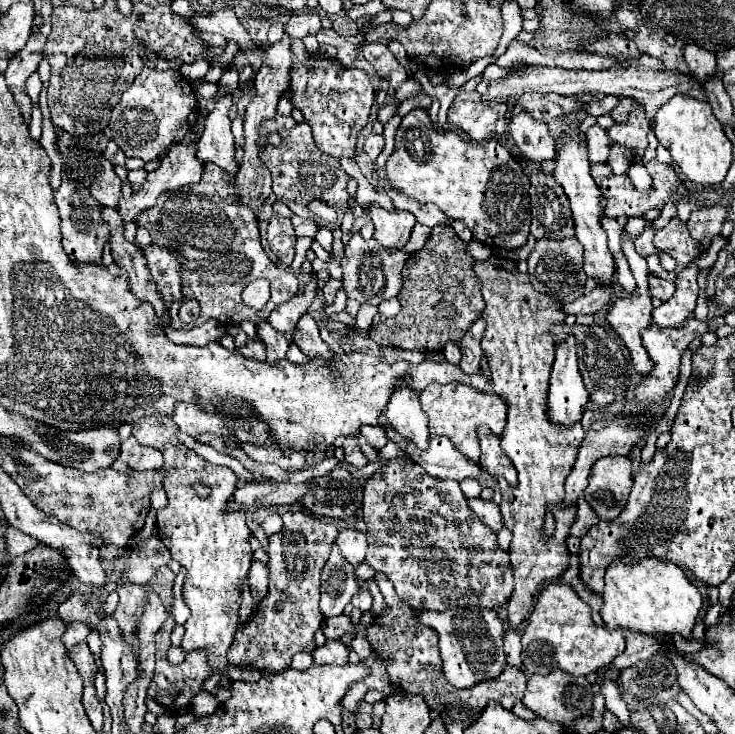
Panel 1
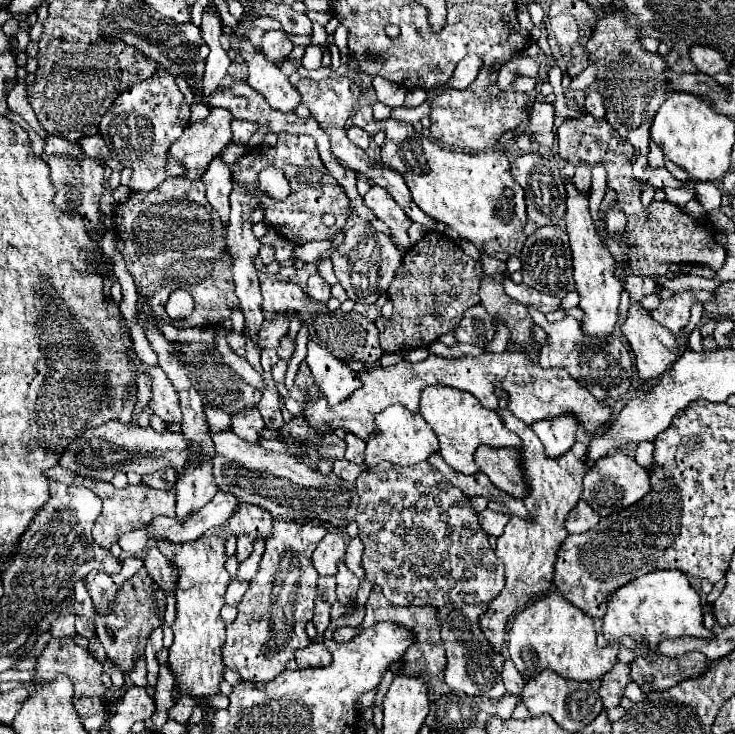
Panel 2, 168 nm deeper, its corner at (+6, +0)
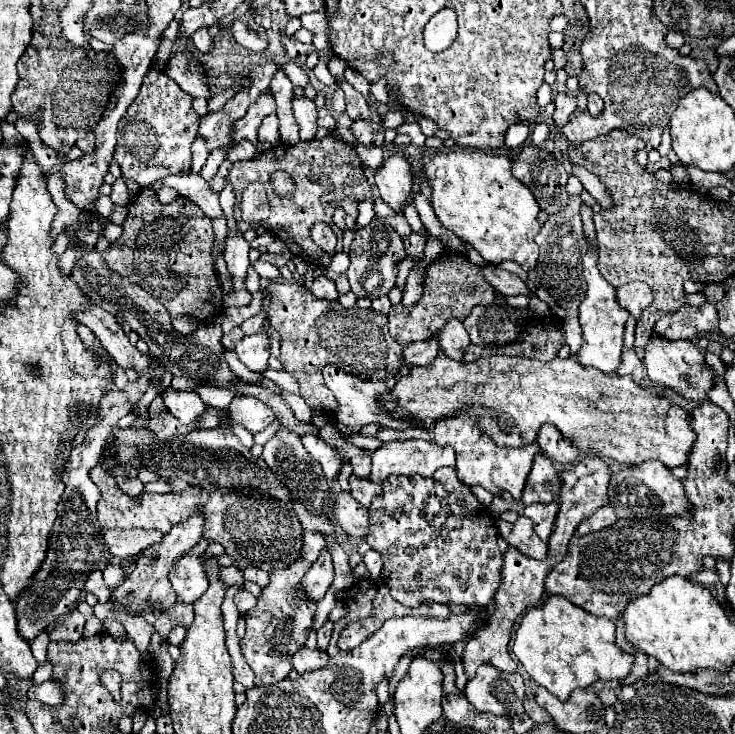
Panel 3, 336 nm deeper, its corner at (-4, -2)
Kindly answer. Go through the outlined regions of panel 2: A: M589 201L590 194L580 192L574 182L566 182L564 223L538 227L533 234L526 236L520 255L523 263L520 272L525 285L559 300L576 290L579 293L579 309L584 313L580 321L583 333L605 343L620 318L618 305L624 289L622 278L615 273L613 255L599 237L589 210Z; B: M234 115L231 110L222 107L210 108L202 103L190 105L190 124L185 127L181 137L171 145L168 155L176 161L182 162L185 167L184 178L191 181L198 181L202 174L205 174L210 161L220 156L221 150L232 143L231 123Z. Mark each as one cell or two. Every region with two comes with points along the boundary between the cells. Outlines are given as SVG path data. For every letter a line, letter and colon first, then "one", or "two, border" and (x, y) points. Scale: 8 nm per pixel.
A: two, border (564, 222), (565, 234), (568, 237), (569, 251), (571, 253), (572, 276), (576, 289)
B: two, border (212, 108), (205, 118), (190, 123)

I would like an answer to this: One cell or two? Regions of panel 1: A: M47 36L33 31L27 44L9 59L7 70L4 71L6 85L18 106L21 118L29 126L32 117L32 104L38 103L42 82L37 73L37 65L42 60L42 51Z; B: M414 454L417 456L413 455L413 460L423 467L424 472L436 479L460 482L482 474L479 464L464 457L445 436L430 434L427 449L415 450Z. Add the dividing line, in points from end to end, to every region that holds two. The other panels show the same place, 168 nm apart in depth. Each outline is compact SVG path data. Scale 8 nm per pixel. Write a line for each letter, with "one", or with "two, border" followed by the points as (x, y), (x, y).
A: two, border (36, 72), (25, 83), (26, 95), (32, 103)
B: one

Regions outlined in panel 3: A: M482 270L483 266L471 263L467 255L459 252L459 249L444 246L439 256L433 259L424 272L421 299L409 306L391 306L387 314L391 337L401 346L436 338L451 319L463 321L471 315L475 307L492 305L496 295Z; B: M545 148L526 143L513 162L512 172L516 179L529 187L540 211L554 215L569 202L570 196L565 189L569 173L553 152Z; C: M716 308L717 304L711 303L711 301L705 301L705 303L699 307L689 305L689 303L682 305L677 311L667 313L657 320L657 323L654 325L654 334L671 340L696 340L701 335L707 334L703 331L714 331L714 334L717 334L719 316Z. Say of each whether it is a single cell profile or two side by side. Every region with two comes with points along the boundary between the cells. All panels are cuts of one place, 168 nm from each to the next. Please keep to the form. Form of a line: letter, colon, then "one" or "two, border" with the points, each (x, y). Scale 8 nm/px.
A: one
B: one
C: one

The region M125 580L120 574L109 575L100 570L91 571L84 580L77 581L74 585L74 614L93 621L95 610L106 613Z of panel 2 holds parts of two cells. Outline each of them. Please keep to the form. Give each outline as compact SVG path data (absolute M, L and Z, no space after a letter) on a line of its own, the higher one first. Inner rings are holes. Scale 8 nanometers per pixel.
M93 570L87 574L84 579L85 586L96 610L106 613L108 606L115 598L117 590L125 580L120 574L109 575L100 570Z
M84 580L77 581L73 589L74 614L85 617L88 620L95 620L95 610L93 600L87 592Z

